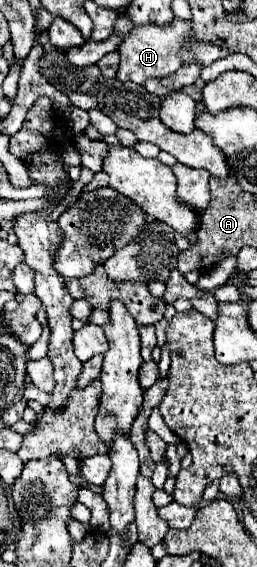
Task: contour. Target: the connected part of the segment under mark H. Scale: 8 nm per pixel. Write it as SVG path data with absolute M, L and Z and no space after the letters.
M172 20L172 24L164 24L164 26L158 26L158 24L134 26L128 40L124 40L124 44L120 44L120 48L118 48L118 52L120 52L118 80L144 84L144 80L168 76L184 64L210 66L218 58L228 56L228 52L218 50L212 44L194 44L192 50L184 50L182 42L184 42L184 36L188 36L188 28L190 28L190 22L186 22L186 20Z

